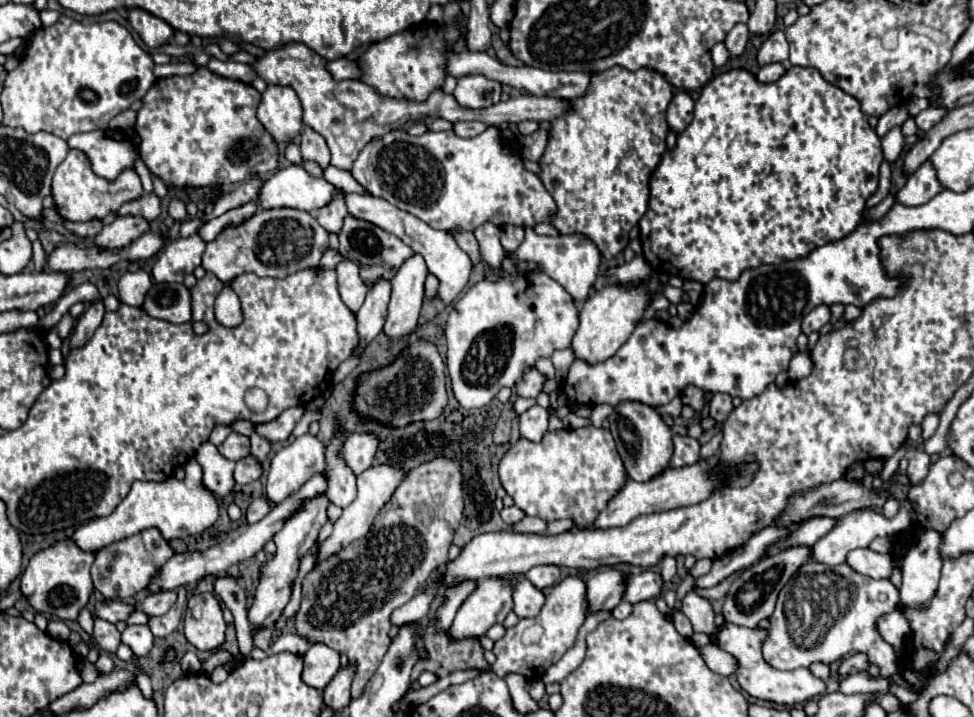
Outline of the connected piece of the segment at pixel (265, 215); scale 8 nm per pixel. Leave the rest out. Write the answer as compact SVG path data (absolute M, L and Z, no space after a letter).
M293 208L259 210L245 222L223 228L219 236L207 244L201 266L223 282L229 282L245 272L253 272L257 276L287 278L299 270L319 268L319 260L327 248L329 232L317 222L313 214Z

